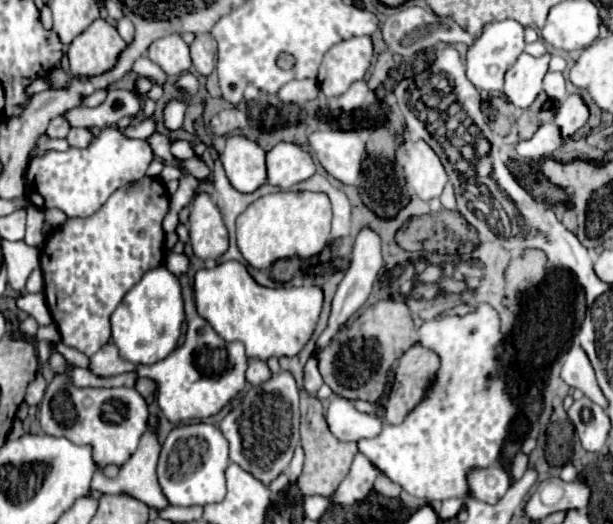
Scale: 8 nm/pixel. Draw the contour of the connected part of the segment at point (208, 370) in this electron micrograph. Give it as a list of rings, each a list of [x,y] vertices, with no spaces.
[[[186,274],[180,276],[180,284],[188,318],[188,332],[184,346],[152,366],[138,366],[140,376],[152,378],[158,384],[157,404],[162,414],[172,424],[188,420],[206,420],[210,416],[216,416],[230,400],[234,400],[244,390],[246,386],[244,372],[248,364],[242,344],[222,340],[214,332],[214,328],[210,328],[210,324],[202,320],[202,316],[198,316],[194,308],[192,286]]]

